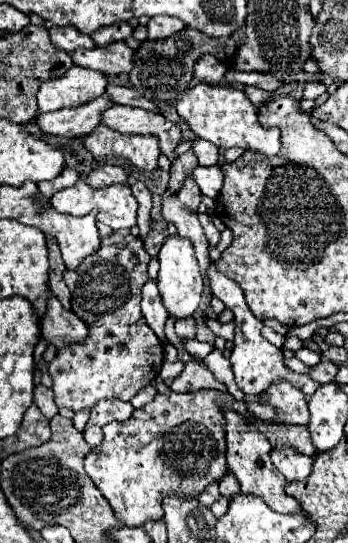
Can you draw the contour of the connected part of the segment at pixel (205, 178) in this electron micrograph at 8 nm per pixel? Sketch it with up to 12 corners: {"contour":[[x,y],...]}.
{"contour":[[216,166],[194,168],[192,178],[208,198],[216,198],[222,170]]}

